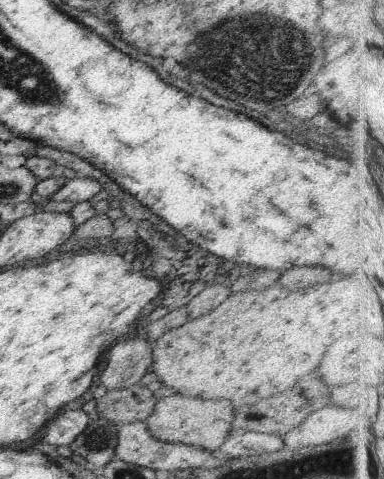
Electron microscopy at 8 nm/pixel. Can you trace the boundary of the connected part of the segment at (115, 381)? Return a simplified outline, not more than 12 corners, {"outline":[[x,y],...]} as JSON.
{"outline":[[142,338],[108,352],[101,392],[137,385],[152,364]]}

